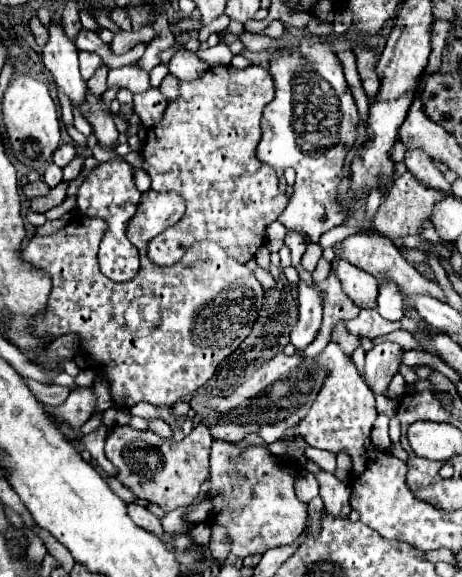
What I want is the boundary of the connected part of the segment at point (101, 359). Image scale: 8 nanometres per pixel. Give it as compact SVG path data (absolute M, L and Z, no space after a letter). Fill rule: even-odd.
M148 190L140 198L138 212L128 222L128 240L140 252L140 272L124 284L112 282L98 270L96 254L98 244L106 232L106 224L98 218L86 218L82 214L74 216L70 224L60 228L50 236L34 236L28 246L20 252L20 258L34 268L40 268L52 278L52 290L48 296L48 306L38 312L32 322L32 332L38 338L60 338L66 334L76 334L80 338L80 350L90 362L90 368L104 376L108 382L112 402L120 408L130 408L138 402L148 402L154 406L172 408L184 396L196 392L204 386L216 372L216 366L226 360L248 336L258 310L262 306L264 288L254 278L252 270L230 258L218 244L208 240L194 242L184 256L170 268L154 266L146 256L146 244L170 226L176 226L184 214L184 200L170 194L160 194Z

